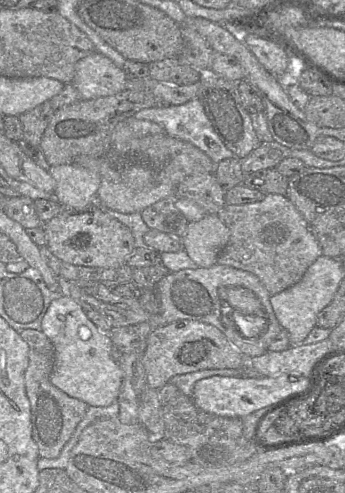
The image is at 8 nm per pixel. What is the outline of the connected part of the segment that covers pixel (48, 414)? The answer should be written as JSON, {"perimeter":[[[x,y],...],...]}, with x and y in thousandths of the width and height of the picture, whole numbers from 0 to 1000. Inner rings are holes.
{"perimeter":[[[72,667],[55,675],[84,704],[81,742],[70,769],[90,828],[93,888],[107,901],[116,929],[157,931],[171,925],[209,886],[258,824],[194,801],[148,777],[145,763],[157,742],[159,714],[145,688],[119,669]]]}

